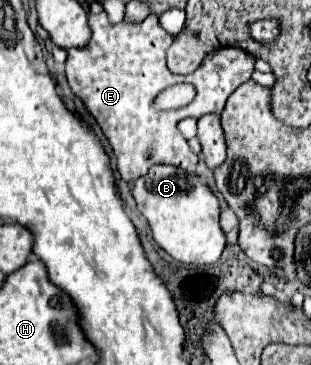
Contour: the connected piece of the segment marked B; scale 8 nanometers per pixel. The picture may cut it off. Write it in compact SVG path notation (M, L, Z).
M167 164L153 166L149 174L135 180L133 198L147 218L153 240L183 264L213 264L225 248L225 234L219 226L219 202L195 174Z

